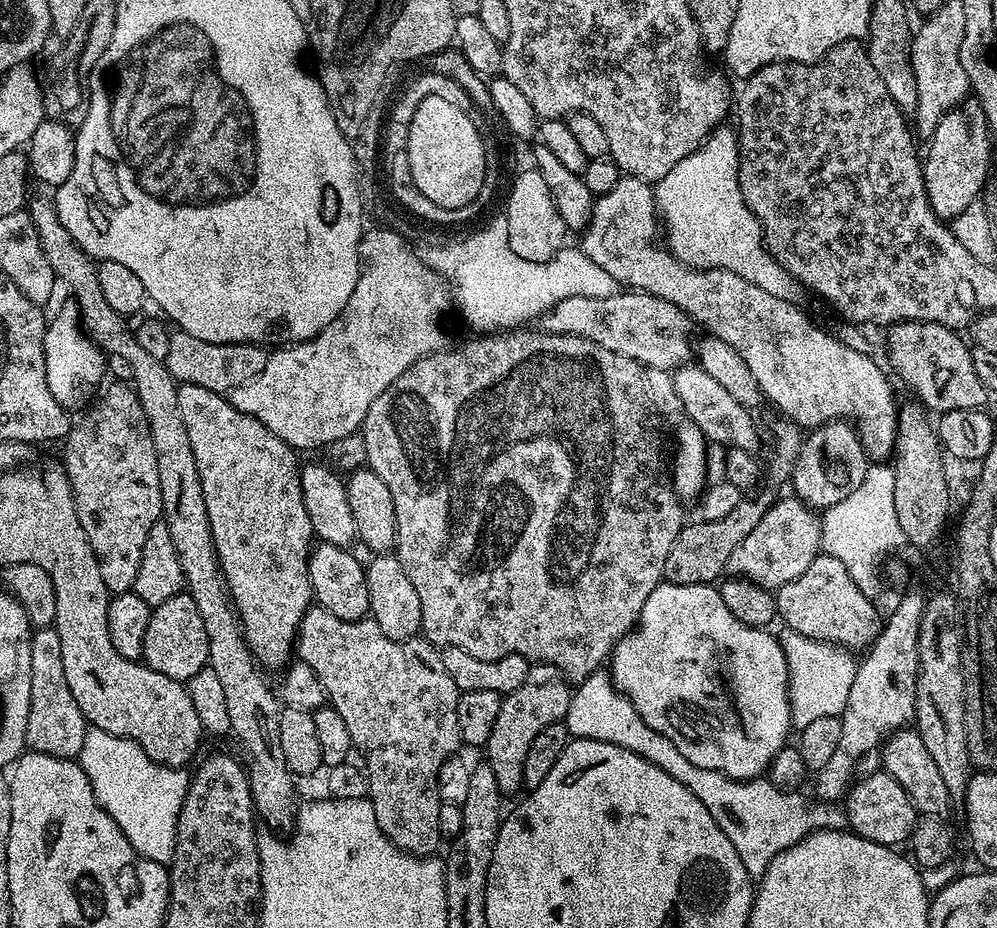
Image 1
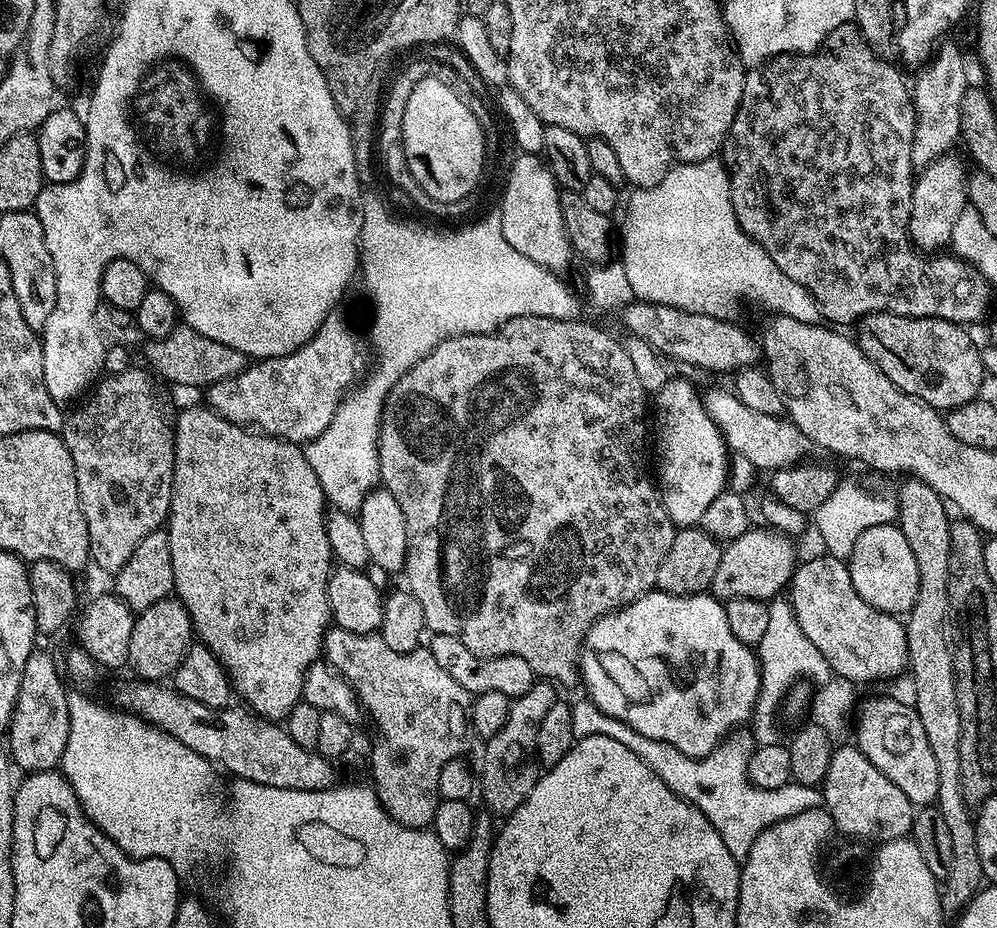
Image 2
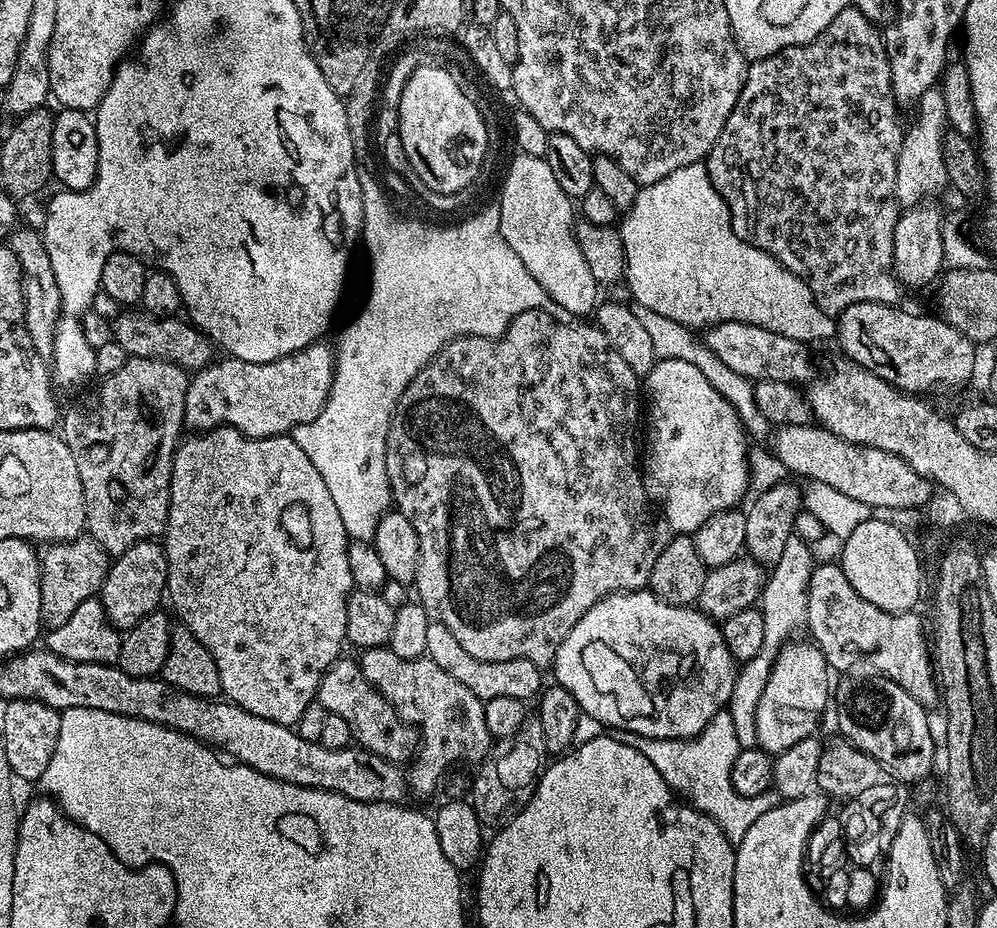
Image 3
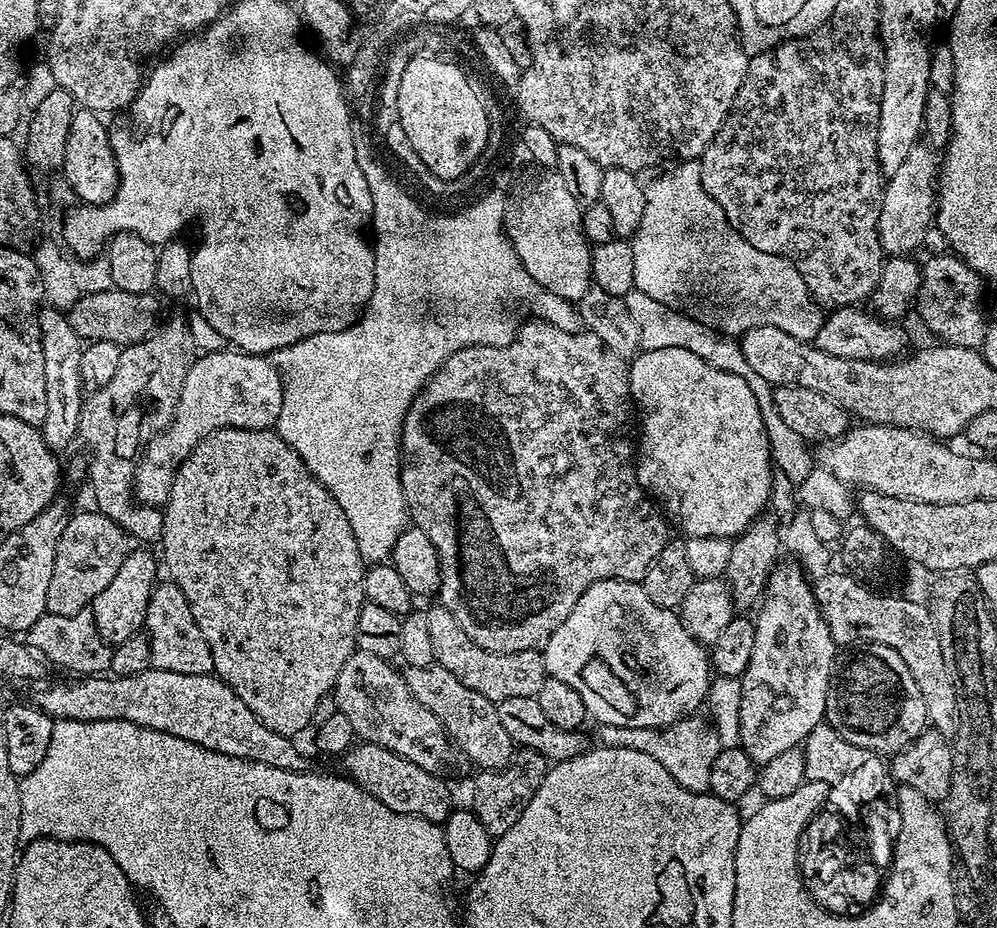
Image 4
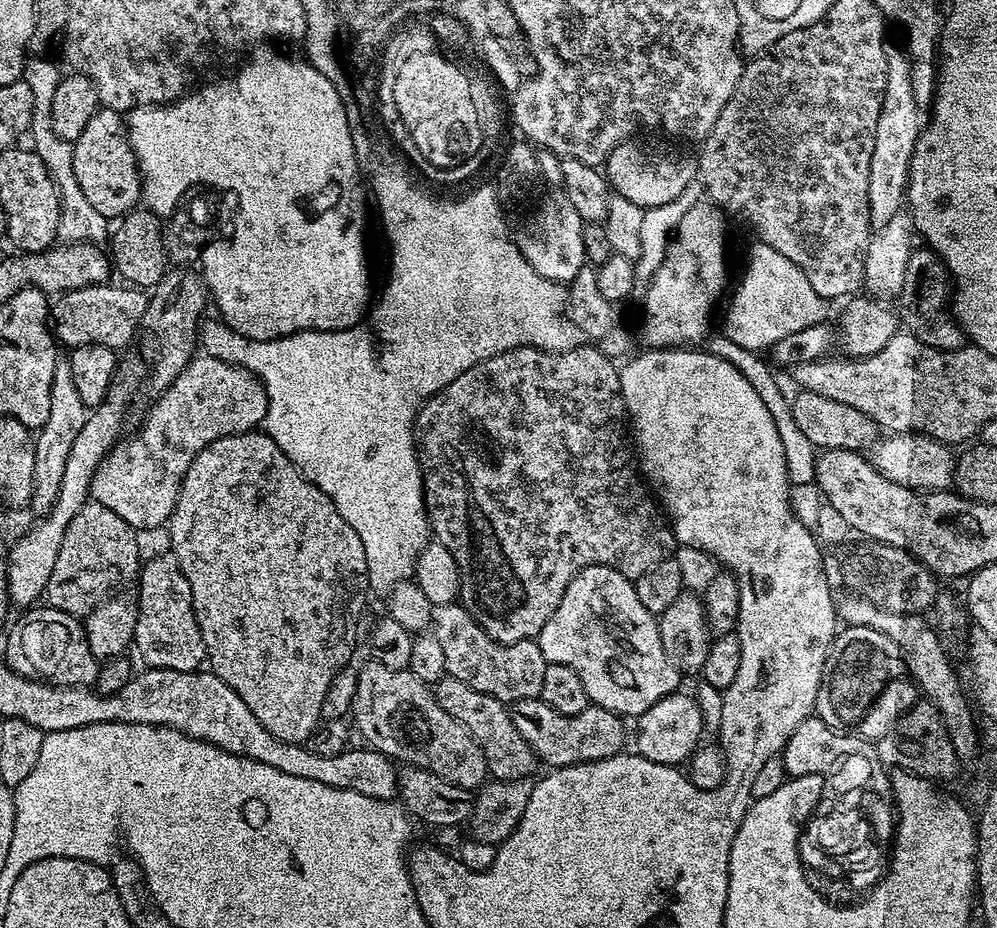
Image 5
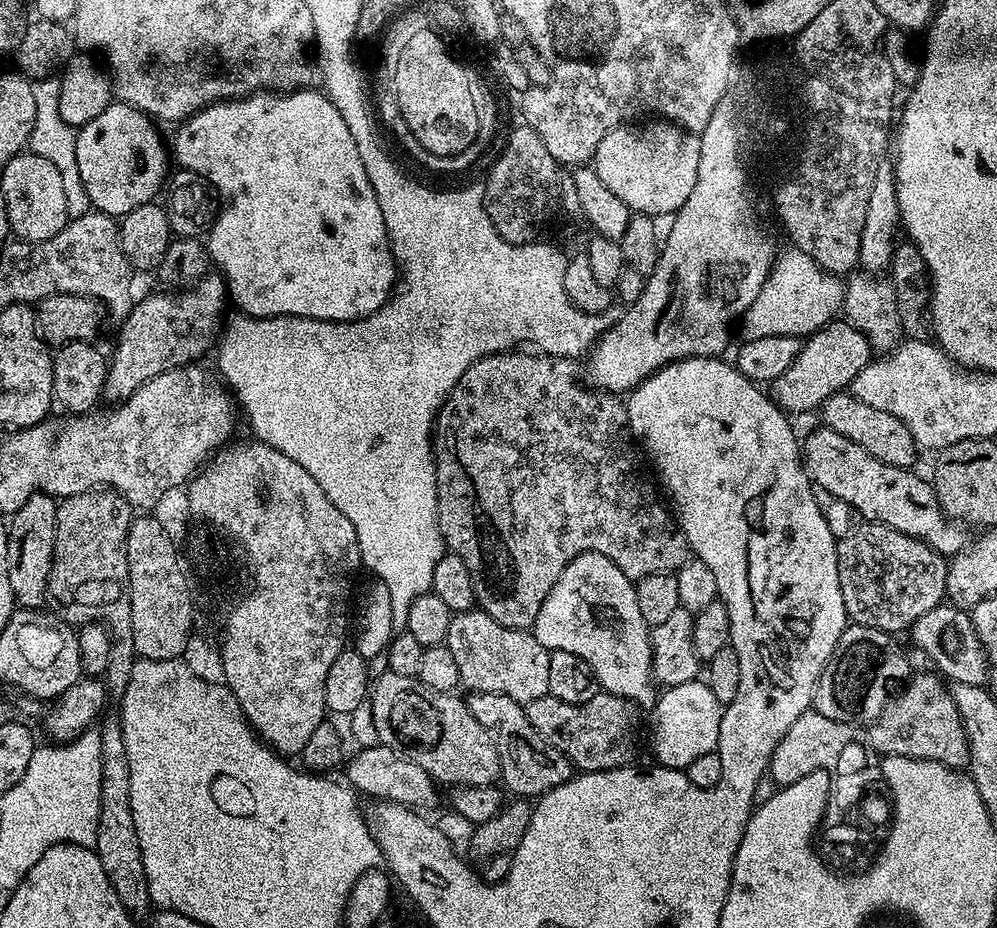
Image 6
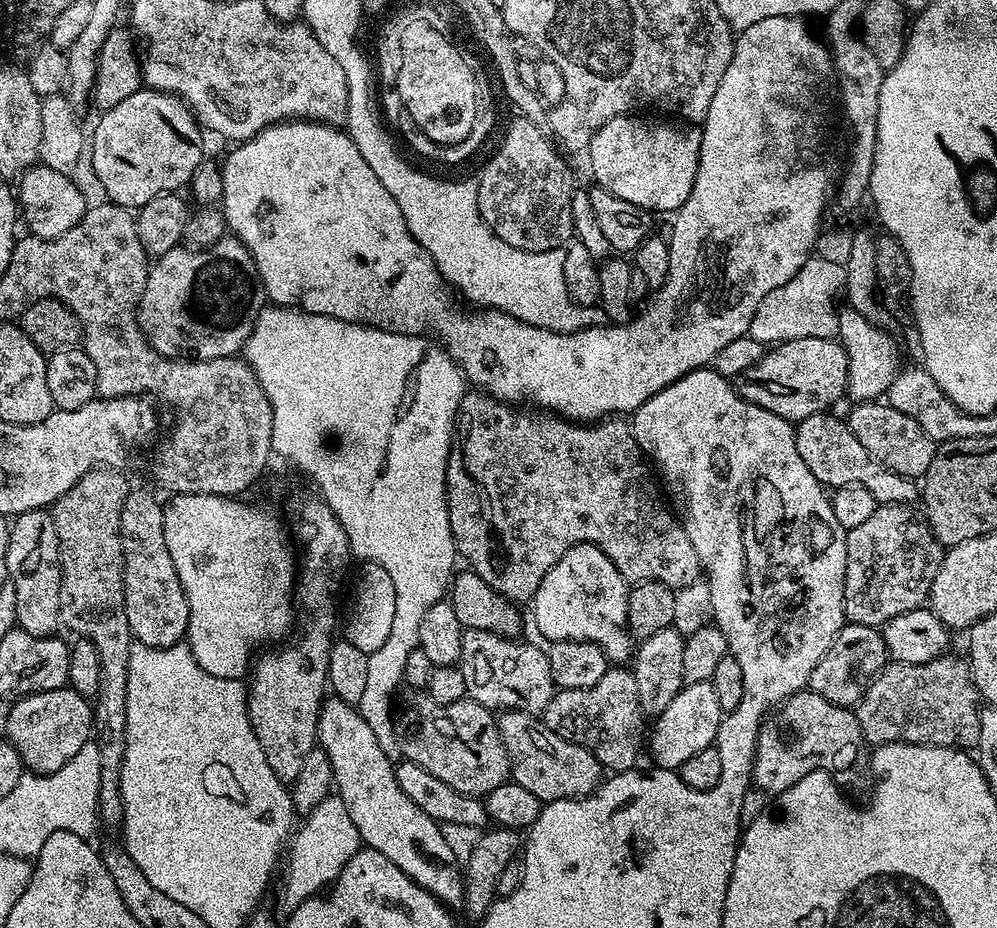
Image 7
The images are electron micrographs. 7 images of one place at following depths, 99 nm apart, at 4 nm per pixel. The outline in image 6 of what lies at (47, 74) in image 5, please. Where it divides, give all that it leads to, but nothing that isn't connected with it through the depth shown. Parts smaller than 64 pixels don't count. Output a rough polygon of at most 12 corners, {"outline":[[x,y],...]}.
{"outline":[[60,79],[33,83],[29,149],[57,167],[68,215],[92,207],[78,171],[77,131],[58,108]]}

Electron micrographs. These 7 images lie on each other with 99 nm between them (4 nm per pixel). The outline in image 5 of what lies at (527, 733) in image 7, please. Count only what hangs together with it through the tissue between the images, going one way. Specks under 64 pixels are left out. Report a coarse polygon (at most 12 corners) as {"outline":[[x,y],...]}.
{"outline":[[445,674],[436,700],[498,780],[538,768],[505,701]]}

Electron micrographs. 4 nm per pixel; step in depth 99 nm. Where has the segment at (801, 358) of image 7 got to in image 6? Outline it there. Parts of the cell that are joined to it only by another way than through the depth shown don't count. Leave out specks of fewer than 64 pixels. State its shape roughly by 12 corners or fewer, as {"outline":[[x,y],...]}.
{"outline":[[837,318],[803,341],[771,399],[788,414],[823,409],[873,359]]}

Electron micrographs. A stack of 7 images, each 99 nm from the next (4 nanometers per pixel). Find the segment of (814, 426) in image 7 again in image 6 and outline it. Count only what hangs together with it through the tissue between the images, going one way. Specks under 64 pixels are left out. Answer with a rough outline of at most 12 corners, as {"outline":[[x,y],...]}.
{"outline":[[817,426],[803,437],[813,485],[857,517],[945,558],[965,529],[915,471]]}

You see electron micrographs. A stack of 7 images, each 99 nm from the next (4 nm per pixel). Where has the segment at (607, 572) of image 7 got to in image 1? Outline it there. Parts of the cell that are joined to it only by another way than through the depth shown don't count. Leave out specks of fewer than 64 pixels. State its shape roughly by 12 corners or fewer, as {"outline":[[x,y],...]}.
{"outline":[[662,582],[612,649],[694,766],[767,773],[786,654],[719,587]]}

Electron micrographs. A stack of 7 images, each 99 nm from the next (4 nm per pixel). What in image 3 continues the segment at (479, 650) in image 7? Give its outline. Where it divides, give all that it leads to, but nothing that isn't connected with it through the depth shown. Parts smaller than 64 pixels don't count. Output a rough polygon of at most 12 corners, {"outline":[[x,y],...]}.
{"outline":[[426,626],[426,656],[480,700],[539,697],[526,658],[482,662],[446,626]]}

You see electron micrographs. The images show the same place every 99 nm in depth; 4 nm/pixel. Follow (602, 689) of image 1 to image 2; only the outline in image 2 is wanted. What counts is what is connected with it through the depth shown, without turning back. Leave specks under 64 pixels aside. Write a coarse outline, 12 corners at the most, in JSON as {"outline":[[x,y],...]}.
{"outline":[[587,698],[574,734],[634,750],[743,862],[770,826],[821,807],[819,787],[762,790],[754,741],[733,730],[708,756],[646,738]]}

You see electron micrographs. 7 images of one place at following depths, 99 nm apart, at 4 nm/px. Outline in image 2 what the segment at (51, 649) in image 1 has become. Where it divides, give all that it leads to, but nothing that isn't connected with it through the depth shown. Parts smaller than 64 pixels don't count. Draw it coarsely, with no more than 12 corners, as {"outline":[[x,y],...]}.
{"outline":[[50,653],[26,658],[6,729],[21,773],[61,767],[69,689]]}

